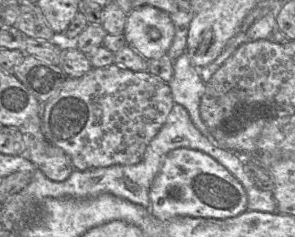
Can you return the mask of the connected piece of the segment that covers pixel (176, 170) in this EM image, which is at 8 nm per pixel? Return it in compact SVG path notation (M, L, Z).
M178 148L164 159L150 189L150 212L159 220L177 217L225 219L248 210L247 193L224 166L208 154Z

